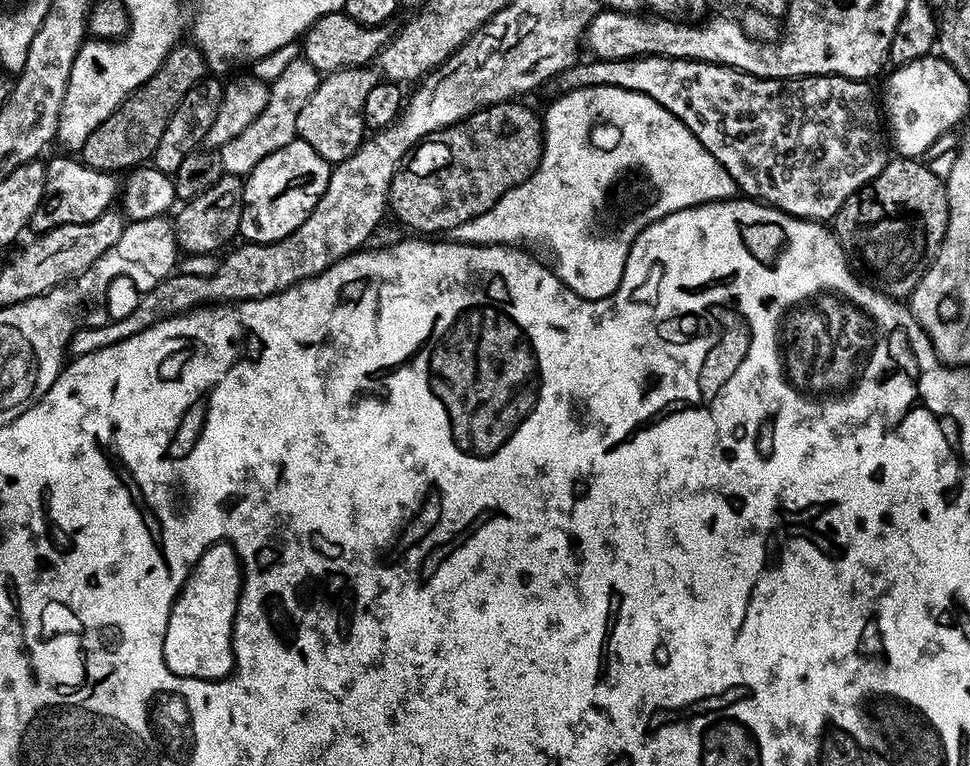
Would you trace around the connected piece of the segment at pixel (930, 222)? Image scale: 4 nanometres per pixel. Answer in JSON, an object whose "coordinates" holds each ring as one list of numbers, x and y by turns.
{"coordinates":[[896,156,872,183,861,187,842,204,832,222,840,245,870,270,875,287,893,299,905,299,932,264,948,221,945,181,919,159]]}

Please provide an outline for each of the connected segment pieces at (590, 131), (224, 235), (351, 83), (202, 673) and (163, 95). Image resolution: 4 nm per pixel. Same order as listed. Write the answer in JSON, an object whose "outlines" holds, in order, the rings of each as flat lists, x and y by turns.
{"outlines":[[[598,86,565,91,542,116,544,149,540,164,486,214,454,229,461,244,510,244,545,248,556,259,554,271,584,300,601,300,616,292,633,244,650,225,672,212,697,208,713,200,731,200,738,189,730,174,670,110,641,92]],[[220,176,210,190,187,201,181,208,184,209,180,213,177,211,174,216,177,245,185,253,194,256,219,253,223,244,231,245,231,240,237,239,244,209,244,180,239,176]],[[372,66,339,68,337,72,327,73,321,79,318,90,314,90,314,94,310,94,310,102,306,102,306,106,302,106,302,110,298,113,297,137,310,142,310,146,314,146,314,150,318,150,318,154,322,154,322,158,326,158,329,164,333,166,353,156,366,139,362,106,366,103,366,98,370,95,370,90,374,90,376,83,378,83,378,72]],[[212,544,198,558,172,603,166,626,164,661,171,672,199,680,222,680,232,675,232,627,236,625,241,583,240,559,231,544]],[[187,42,177,43,175,48,170,49,168,56,162,62,162,66,158,66,158,70,141,88,132,91,132,95,122,103,112,113,106,117,102,123,95,128,90,134,90,138,86,138,86,142,78,149,79,159,83,160,86,166,90,166,99,172,110,172,113,174,121,174,127,168,132,168,135,164,140,164,143,160,151,161,156,155,156,147,158,142,162,142,162,130,166,130,166,126,170,122,170,118,174,114,174,110,184,100,186,94,190,94,190,90,201,83,206,76,206,65,204,55,200,53,195,43]]]}

